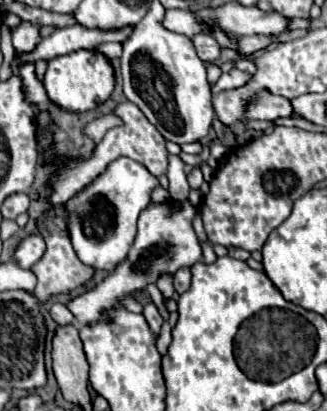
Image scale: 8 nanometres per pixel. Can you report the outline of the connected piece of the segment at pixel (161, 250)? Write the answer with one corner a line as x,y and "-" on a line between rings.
167,201
163,205
149,205
143,215
139,215
139,231
135,237
135,243
123,263
105,277
95,289
89,289
85,295
73,299
67,303
69,311
75,315
77,325
87,325
87,323
97,323
99,315
107,307
117,307
119,299
125,295
131,295
133,291
145,289
147,283
155,283
157,277
165,271
175,273
179,267
191,267
201,259
201,247
197,241
197,235
193,231
193,217
195,217
195,207
185,201
185,203
173,203

